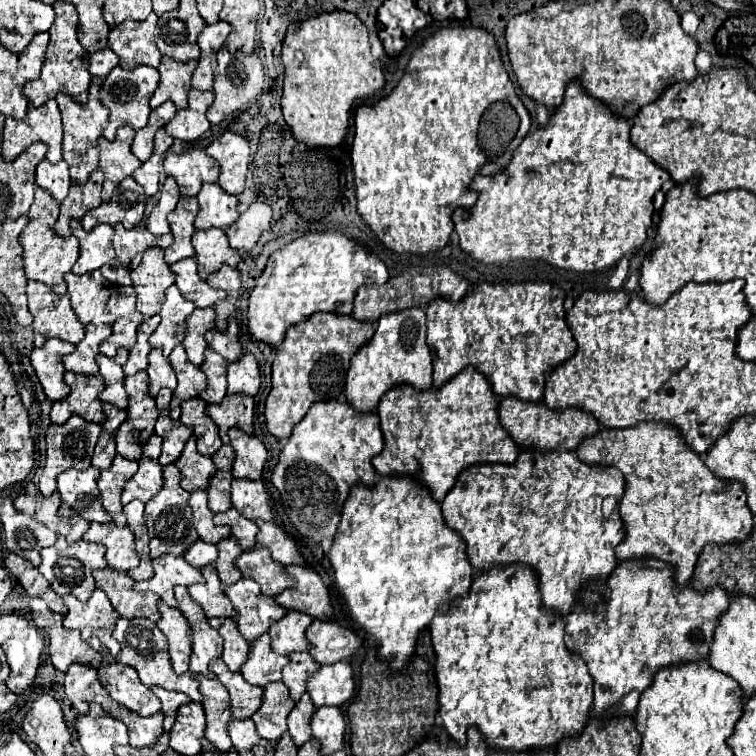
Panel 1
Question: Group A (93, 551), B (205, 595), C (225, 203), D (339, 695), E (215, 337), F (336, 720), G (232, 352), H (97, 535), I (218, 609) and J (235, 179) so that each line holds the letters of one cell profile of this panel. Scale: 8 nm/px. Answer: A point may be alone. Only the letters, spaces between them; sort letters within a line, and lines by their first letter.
A
B I
C
D
E G
F
H
J

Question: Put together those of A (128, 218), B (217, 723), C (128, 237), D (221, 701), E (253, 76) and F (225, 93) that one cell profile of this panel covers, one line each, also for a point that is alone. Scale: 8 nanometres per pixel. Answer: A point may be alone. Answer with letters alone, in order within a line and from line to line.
A
B D
C
E F

